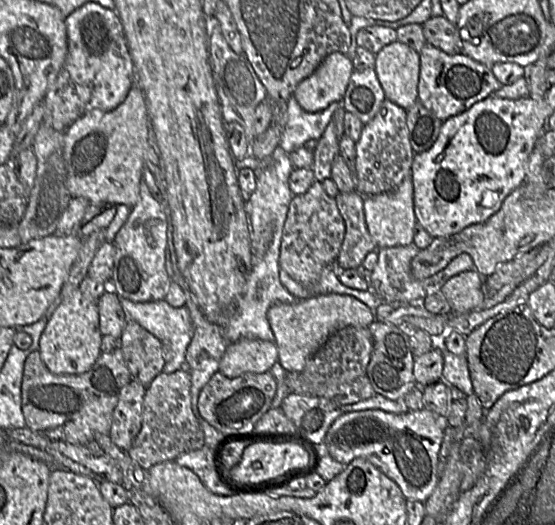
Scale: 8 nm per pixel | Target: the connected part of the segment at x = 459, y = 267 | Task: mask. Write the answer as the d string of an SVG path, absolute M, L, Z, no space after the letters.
M414 243L404 246L379 248L378 251L377 263L369 273L369 288L372 290L371 297L366 297L367 306L373 311L374 319L376 308L381 302L386 302L393 307L400 307L403 304L422 304L426 295L439 291L454 275L474 270L474 263L471 257L467 253L461 253L433 276L417 280L412 274L411 262L420 249Z

